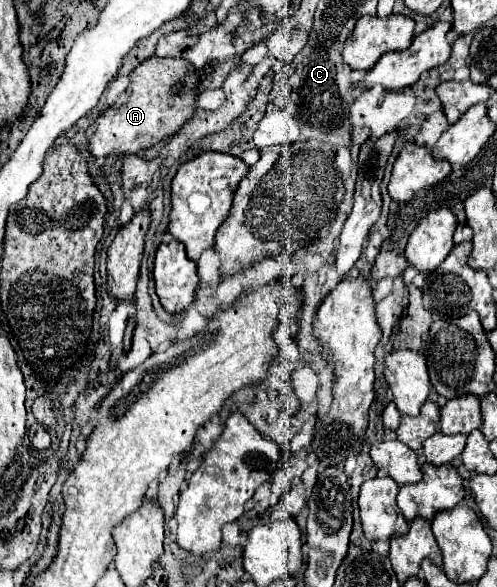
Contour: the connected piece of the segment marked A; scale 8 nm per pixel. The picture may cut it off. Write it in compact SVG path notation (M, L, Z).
M150 57L132 69L126 93L120 95L114 107L106 109L96 119L96 131L88 141L88 151L94 157L108 157L112 153L136 155L140 149L146 151L164 137L178 133L194 115L194 95L198 93L198 87L186 87L186 95L170 95L170 87L174 87L178 79L186 79L190 71L194 71L192 63L174 57Z

